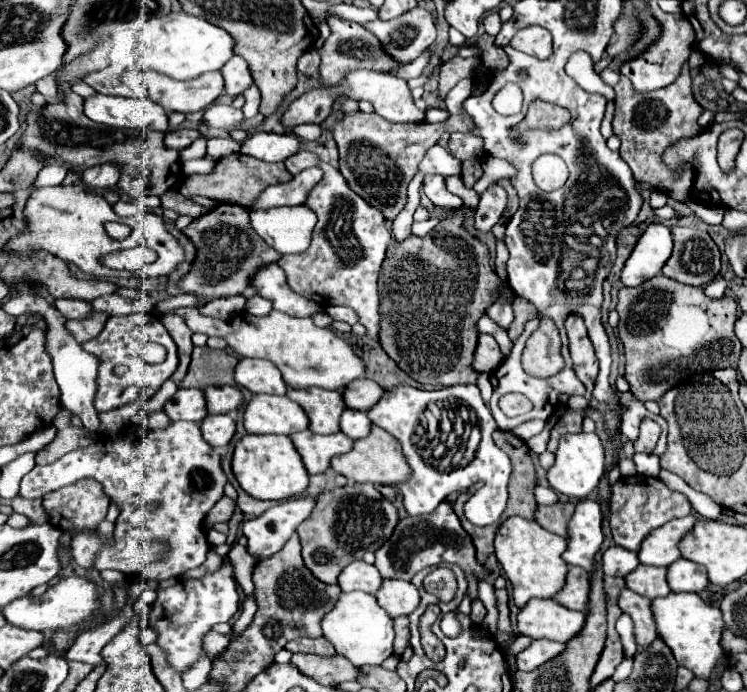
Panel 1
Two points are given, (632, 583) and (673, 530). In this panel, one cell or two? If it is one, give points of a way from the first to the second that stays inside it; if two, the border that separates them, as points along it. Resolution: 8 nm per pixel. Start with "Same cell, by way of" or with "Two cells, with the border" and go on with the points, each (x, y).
Two cells, with the border (641, 564), (667, 568)

